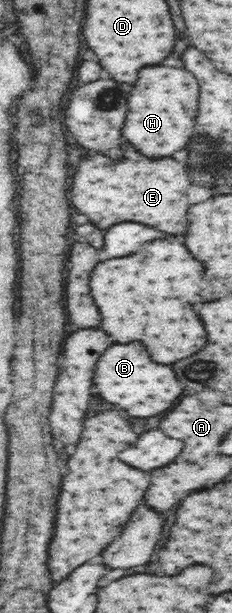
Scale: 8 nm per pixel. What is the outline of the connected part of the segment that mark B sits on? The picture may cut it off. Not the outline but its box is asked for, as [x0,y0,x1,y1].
[93,342,183,418]

